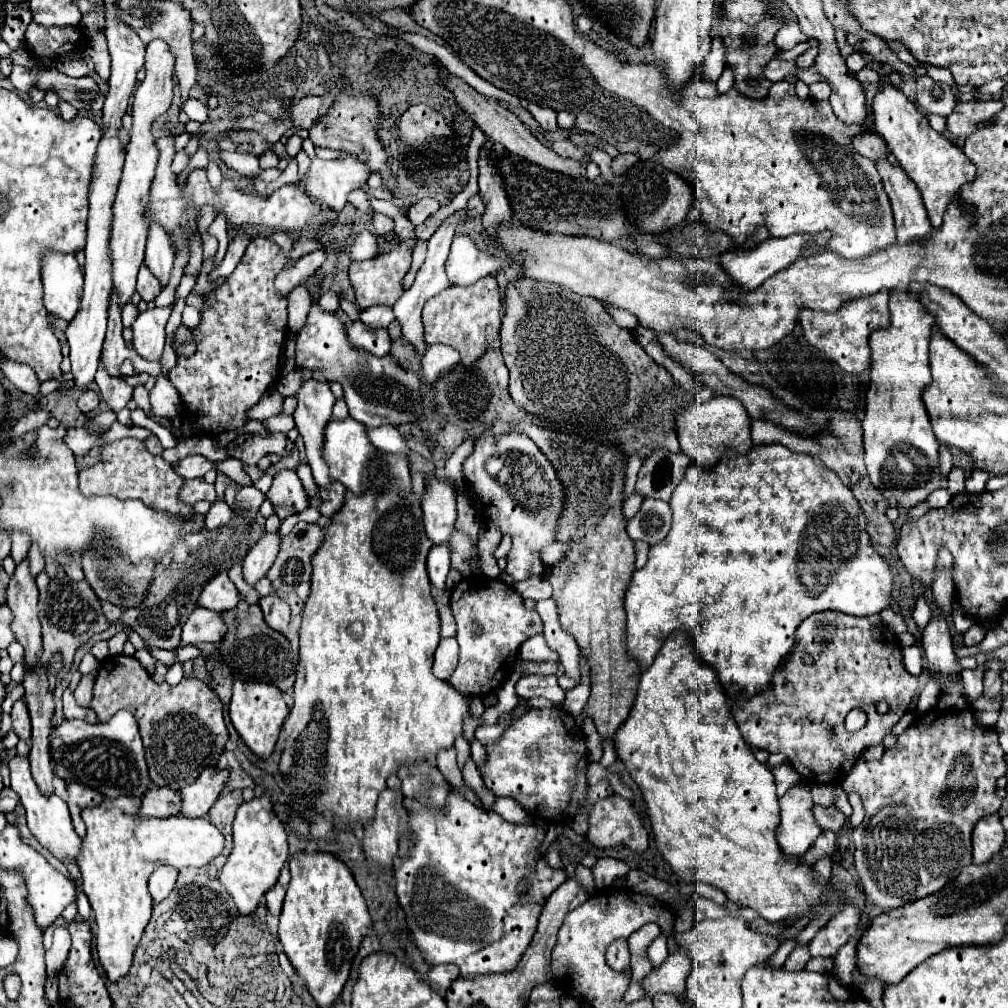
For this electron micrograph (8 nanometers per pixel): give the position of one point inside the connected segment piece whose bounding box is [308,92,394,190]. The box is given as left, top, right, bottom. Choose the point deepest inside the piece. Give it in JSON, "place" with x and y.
{"place":[351,123]}

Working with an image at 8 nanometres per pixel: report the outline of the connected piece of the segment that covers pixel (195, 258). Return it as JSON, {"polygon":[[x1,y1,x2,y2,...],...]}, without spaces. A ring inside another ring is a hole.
{"polygon":[[194,230,194,238,192,238,192,254,190,254,190,260,184,268,184,274,192,274,192,276,198,276,200,274,200,268,202,268,202,240,198,238,198,232]]}

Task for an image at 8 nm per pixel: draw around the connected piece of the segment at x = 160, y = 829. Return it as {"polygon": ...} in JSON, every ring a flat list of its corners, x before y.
{"polygon":[[118,796,114,800,104,800,100,806,84,808,82,820,86,824,86,838,82,840,82,854,78,858,78,868,82,872,84,880,84,894,90,900,94,920,96,920,96,950,100,964,108,976,110,982,116,982,124,978,132,966,134,950,144,934,144,928,150,922,152,914,152,898,148,894,146,882,148,876,158,866,206,866,210,860,214,860,224,850,224,836,222,832,208,820,208,818,140,818,138,812,138,798,130,796]]}

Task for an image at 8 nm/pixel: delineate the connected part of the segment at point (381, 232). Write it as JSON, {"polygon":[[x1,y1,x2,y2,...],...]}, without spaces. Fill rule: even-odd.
{"polygon":[[373,214,372,223,375,227,378,236,384,236,392,232,394,229,393,220,383,214]]}

